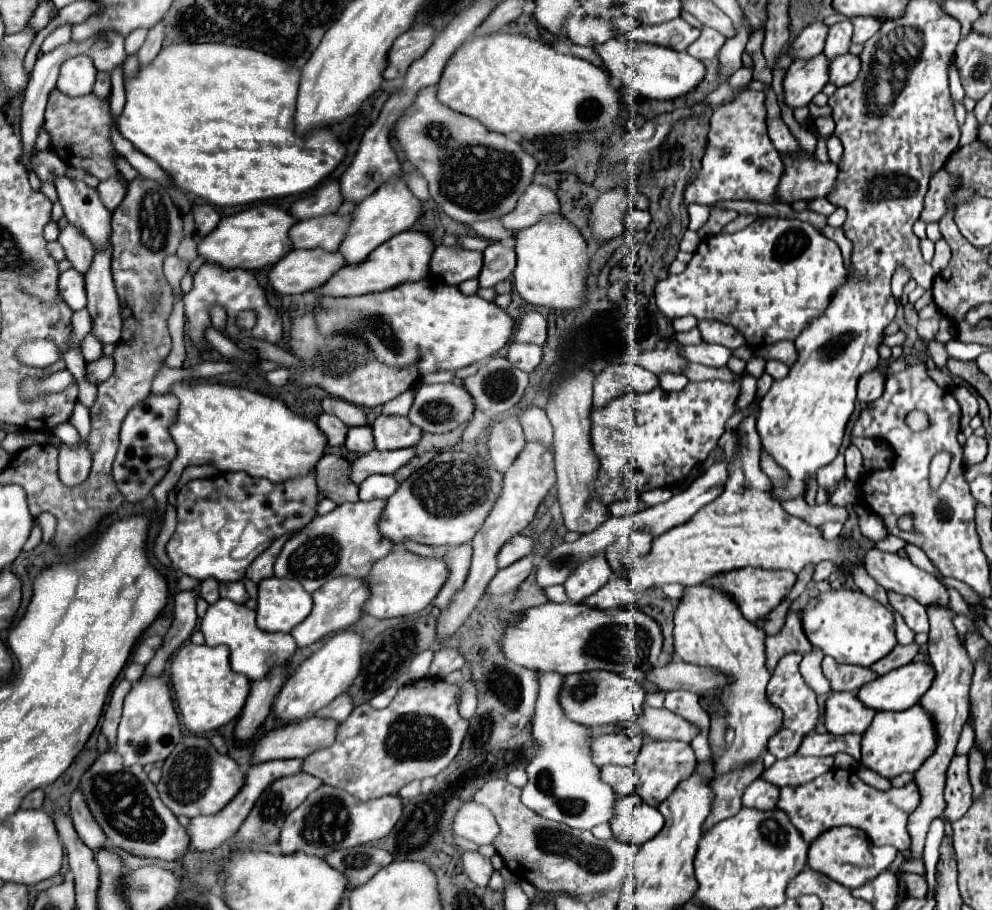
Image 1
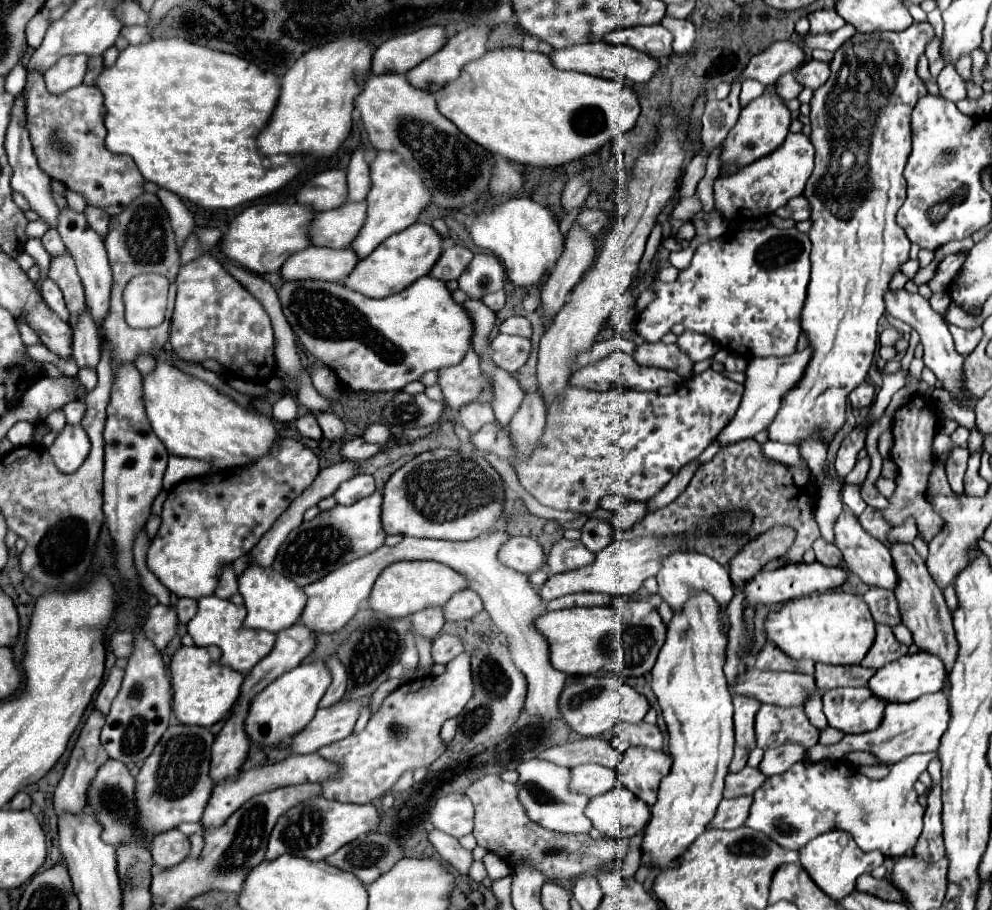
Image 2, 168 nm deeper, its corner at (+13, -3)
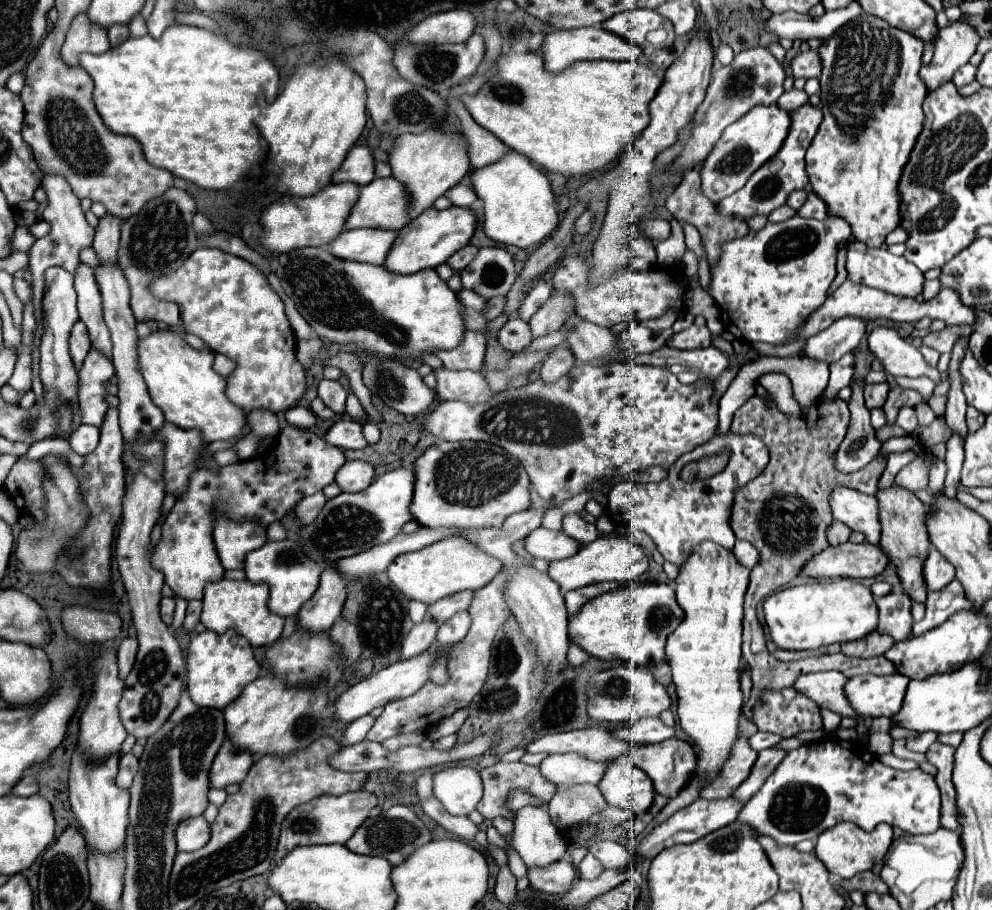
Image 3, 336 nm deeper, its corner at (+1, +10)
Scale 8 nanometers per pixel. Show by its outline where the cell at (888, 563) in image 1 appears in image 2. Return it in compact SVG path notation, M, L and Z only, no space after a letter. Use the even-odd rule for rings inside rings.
M843 511L837 521L835 521L835 545L841 549L843 559L849 567L851 573L855 573L863 583L883 587L883 589L893 589L897 585L897 573L893 567L893 559L889 553L889 547L883 545L879 539L871 537L859 523L859 519L853 513Z

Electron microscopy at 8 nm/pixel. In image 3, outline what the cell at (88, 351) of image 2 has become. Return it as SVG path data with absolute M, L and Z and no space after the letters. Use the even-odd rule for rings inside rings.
M91 348L87 358L83 360L83 366L79 370L79 416L83 424L93 424L101 426L101 420L105 418L107 404L105 404L105 394L107 394L107 380L113 376L113 364L111 360L99 352L97 348Z

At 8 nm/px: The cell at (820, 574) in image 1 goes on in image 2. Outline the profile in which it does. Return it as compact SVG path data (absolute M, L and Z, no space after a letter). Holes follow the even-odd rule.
M817 539L817 541L813 543L813 551L817 553L817 561L821 561L823 565L833 567L833 565L839 565L839 563L843 561L841 551L839 551L833 543L827 543L827 541L823 541L823 539Z

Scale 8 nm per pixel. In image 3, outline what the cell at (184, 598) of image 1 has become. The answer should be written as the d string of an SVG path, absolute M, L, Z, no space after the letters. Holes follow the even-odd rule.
M163 598L161 600L161 618L167 626L173 622L173 610L175 610L175 600L173 598Z

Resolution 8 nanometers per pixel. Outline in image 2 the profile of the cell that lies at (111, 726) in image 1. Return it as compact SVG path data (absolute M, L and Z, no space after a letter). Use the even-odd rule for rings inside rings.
M113 667L107 681L103 683L103 687L99 689L97 693L97 699L95 699L95 705L97 709L107 715L109 713L109 707L111 707L111 701L115 699L115 695L119 693L119 687L121 687L121 679L123 679L123 669L121 667Z

